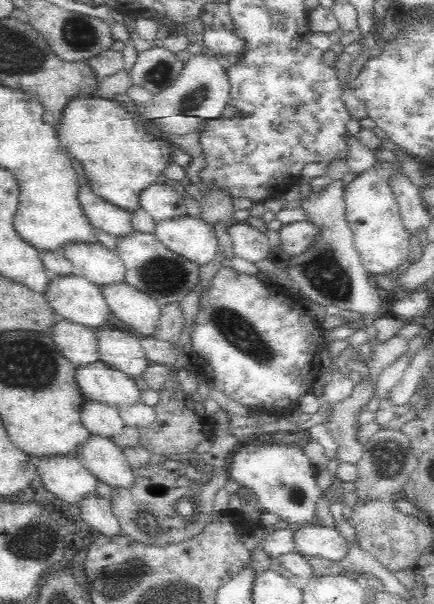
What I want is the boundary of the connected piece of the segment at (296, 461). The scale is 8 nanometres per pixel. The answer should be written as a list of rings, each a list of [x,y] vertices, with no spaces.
[[[266,443],[257,446],[250,444],[244,448],[237,449],[230,457],[231,460],[231,480],[238,482],[241,486],[249,486],[255,490],[258,507],[265,512],[270,512],[278,516],[280,521],[288,524],[298,524],[298,526],[318,526],[318,516],[316,515],[316,504],[320,501],[323,490],[318,487],[316,479],[316,470],[310,464],[309,459],[304,455],[302,449],[298,447],[287,447],[282,445],[278,447],[274,443]]]

